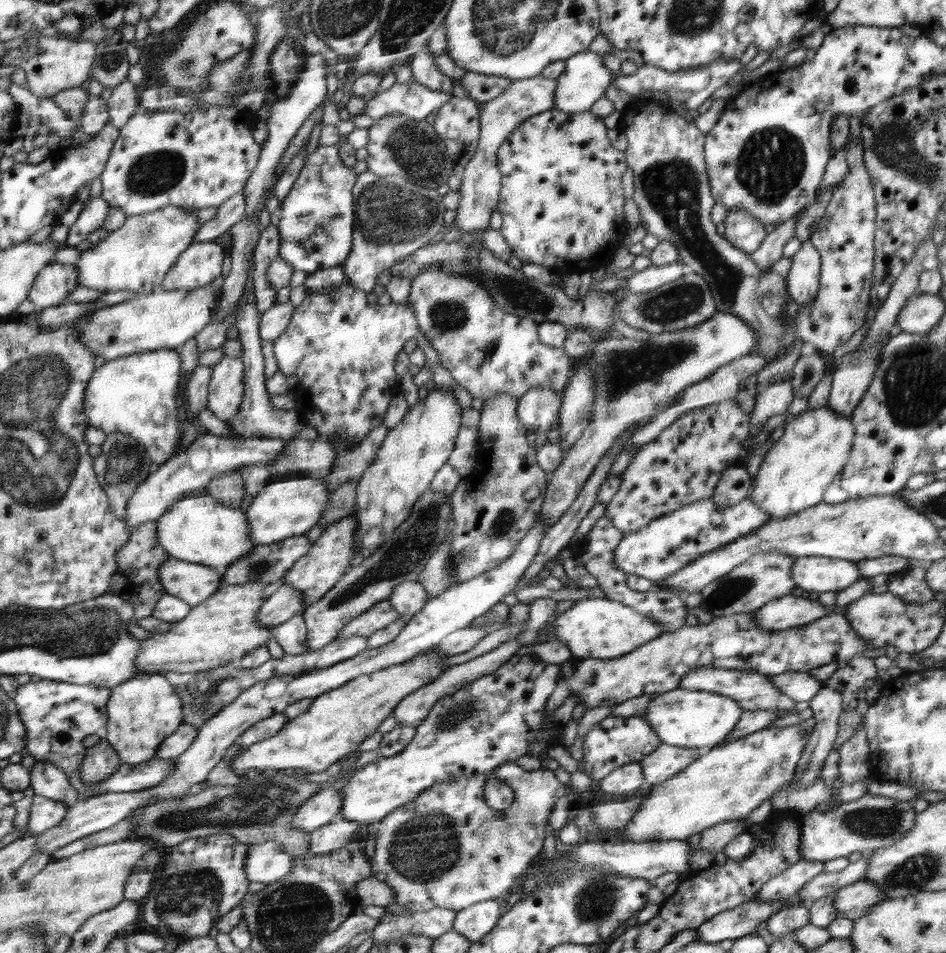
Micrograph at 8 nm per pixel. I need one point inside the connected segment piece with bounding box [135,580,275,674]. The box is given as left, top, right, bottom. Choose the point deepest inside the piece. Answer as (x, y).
(221, 629)

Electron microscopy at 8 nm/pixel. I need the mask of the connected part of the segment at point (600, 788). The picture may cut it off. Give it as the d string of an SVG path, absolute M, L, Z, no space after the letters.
M639 762L630 763L616 768L597 782L597 793L626 794L632 796L645 786L643 766Z

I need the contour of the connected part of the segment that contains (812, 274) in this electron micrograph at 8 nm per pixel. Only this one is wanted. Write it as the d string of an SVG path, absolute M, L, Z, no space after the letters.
M806 240L790 258L793 264L787 276L787 289L796 303L807 306L815 300L819 289L820 253L809 240Z

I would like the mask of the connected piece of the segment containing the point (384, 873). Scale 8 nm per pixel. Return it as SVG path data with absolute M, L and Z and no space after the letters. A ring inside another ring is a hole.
M514 761L498 765L488 774L478 773L471 777L462 775L452 781L432 785L414 800L394 809L377 822L376 845L372 856L373 877L386 882L394 892L394 903L412 913L436 908L454 908L454 911L459 912L478 902L495 900L496 896L502 894L506 896L518 876L522 876L530 862L542 852L544 828L548 824L554 800L564 795L566 784L556 779L554 771L540 767L526 771ZM489 775L506 783L514 791L514 800L508 808L494 810L486 804L483 792Z

